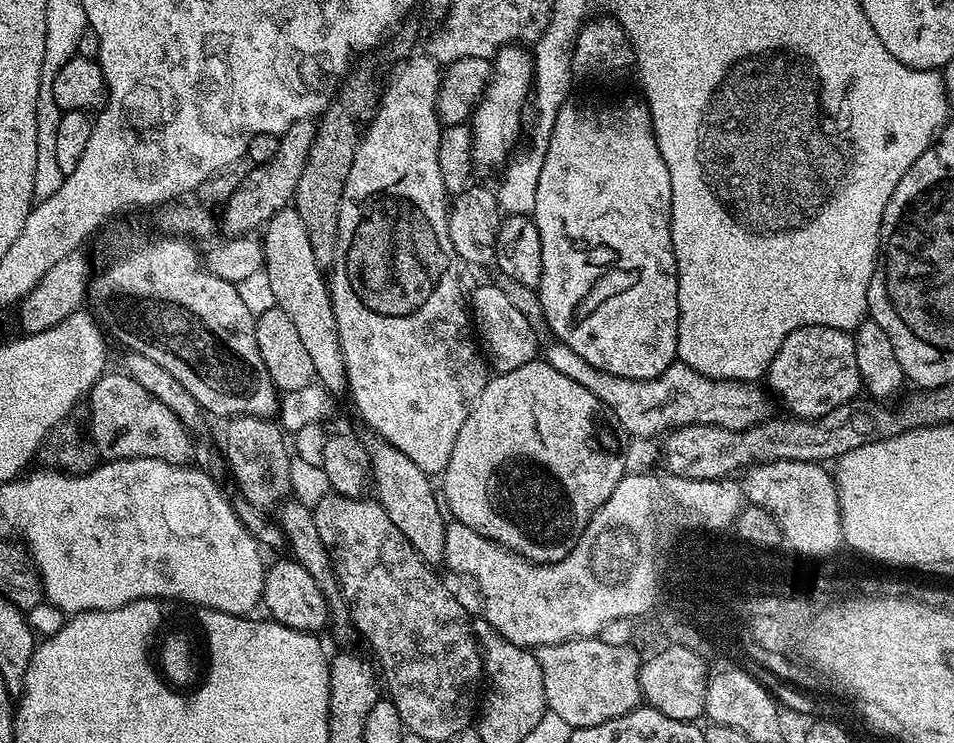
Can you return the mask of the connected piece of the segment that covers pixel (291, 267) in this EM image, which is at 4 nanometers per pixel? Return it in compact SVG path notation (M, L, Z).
M294 206L278 210L278 214L274 214L268 220L262 229L262 243L264 245L264 267L262 271L270 278L276 307L282 310L282 314L287 314L290 317L290 322L294 322L302 347L308 352L310 359L314 361L316 380L333 394L347 393L348 375L344 361L344 347L338 336L338 322L336 321L338 308L337 305L332 305L332 296L328 293L327 282L324 281L325 273L314 258L314 249L310 247L310 237L306 235L306 226L302 222L302 218L298 218L298 210Z

